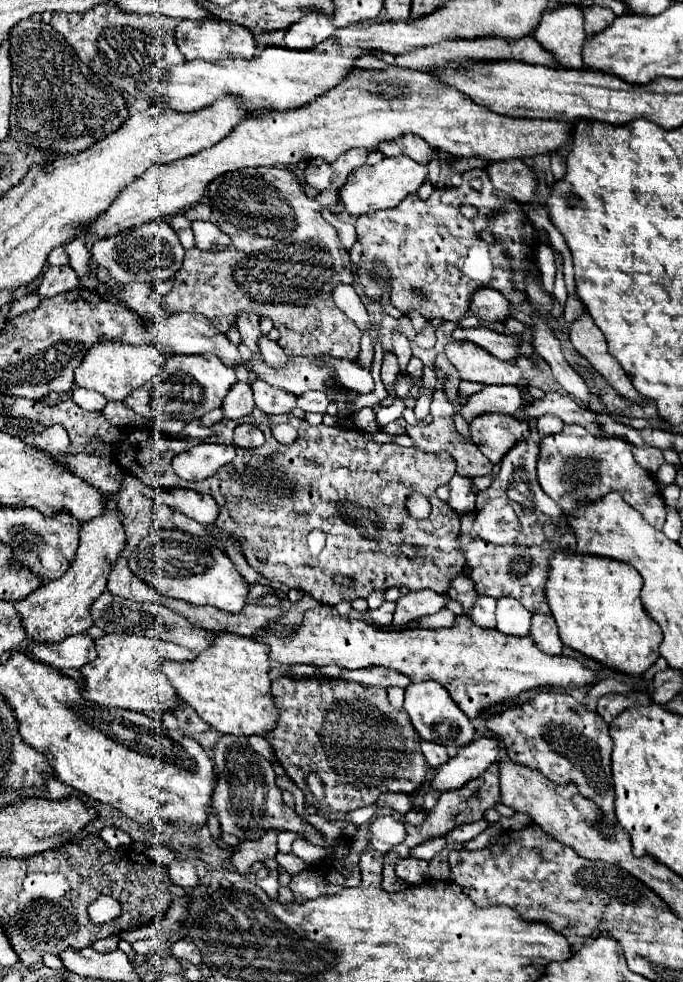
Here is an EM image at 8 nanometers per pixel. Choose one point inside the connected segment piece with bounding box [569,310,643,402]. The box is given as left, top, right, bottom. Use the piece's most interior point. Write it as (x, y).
(588, 340)

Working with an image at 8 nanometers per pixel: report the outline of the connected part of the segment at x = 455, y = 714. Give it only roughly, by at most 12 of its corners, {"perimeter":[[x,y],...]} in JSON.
{"perimeter":[[439,682],[409,684],[405,710],[417,734],[445,748],[475,736]]}

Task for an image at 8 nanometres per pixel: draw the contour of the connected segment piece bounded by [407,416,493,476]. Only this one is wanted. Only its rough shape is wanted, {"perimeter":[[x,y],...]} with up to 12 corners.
{"perimeter":[[451,416],[407,426],[421,452],[449,452],[463,476],[485,476],[493,464],[459,434]]}

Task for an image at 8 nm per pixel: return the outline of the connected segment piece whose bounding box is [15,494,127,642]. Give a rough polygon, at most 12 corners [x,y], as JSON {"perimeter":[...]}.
{"perimeter":[[117,496],[79,530],[69,570],[15,602],[35,642],[93,626],[127,544]]}

